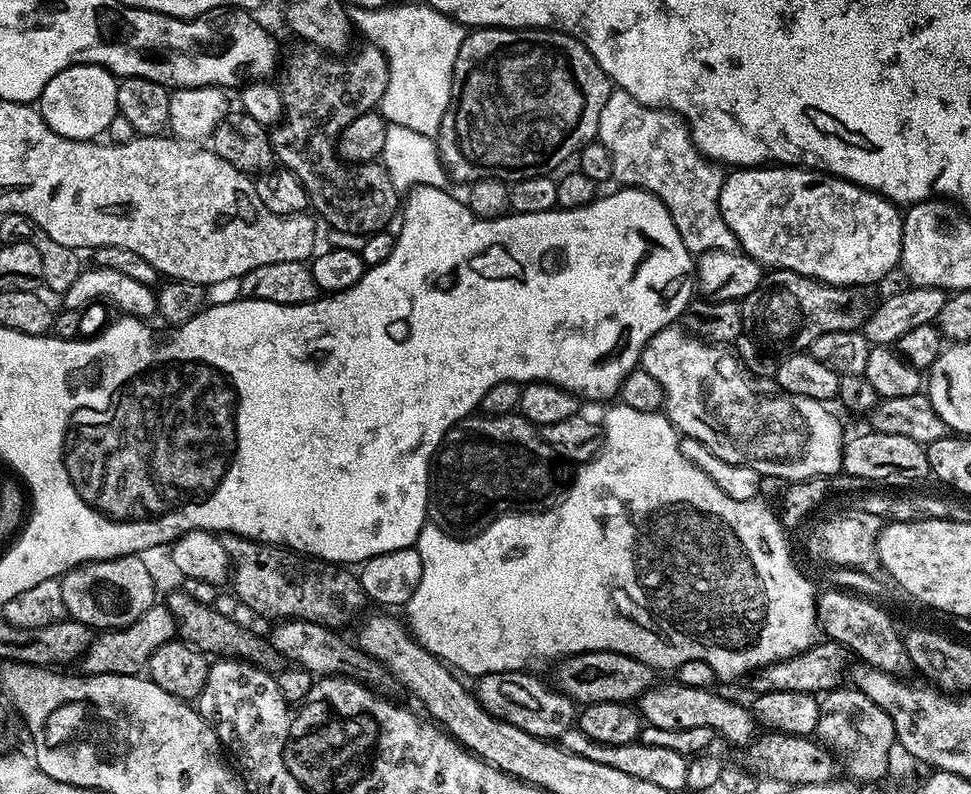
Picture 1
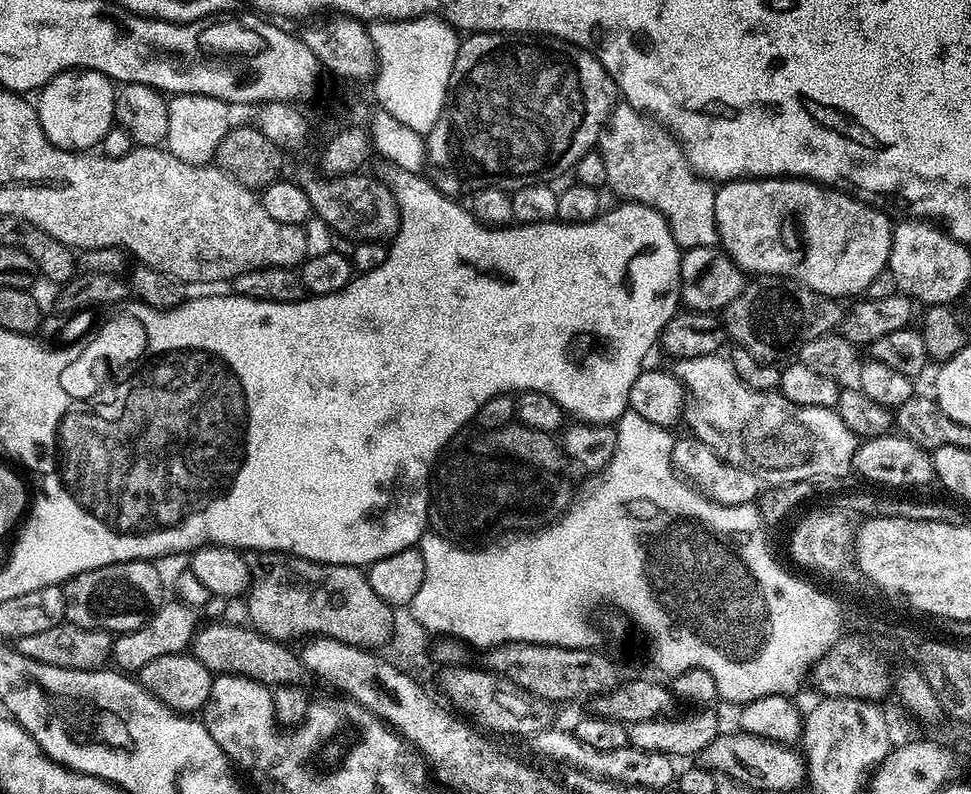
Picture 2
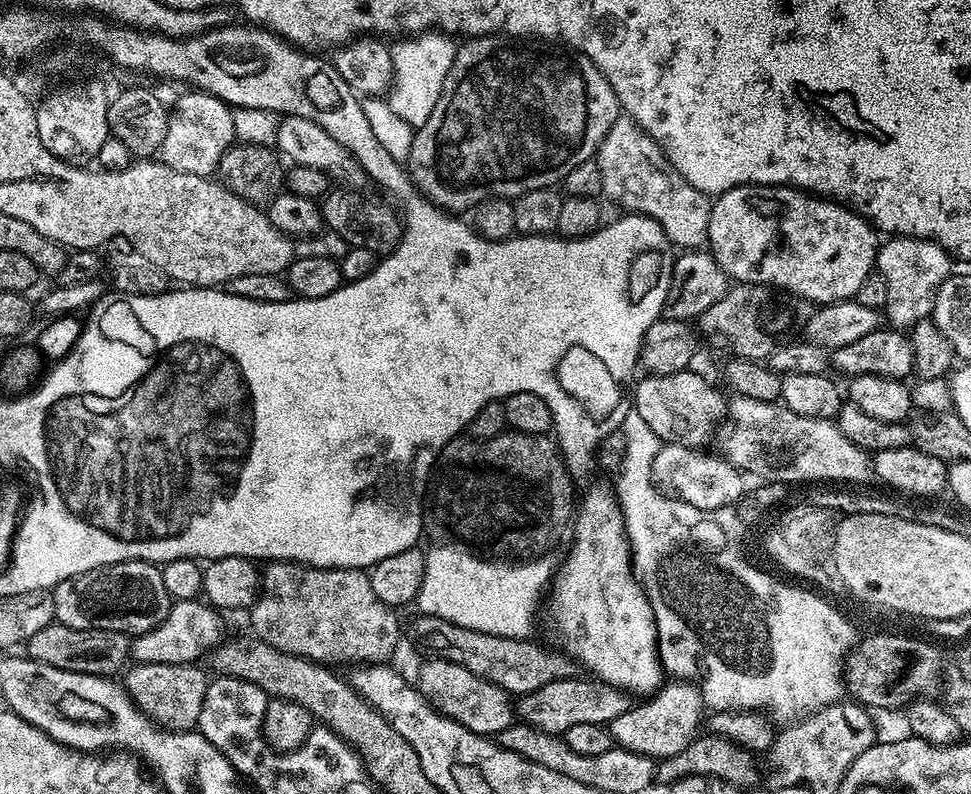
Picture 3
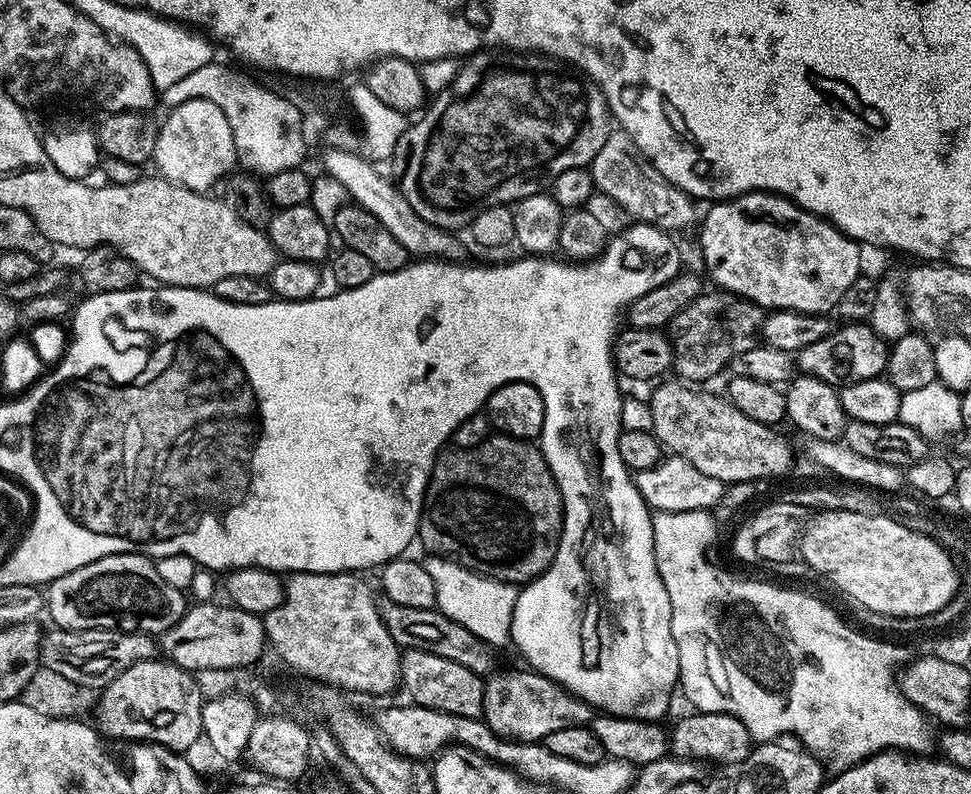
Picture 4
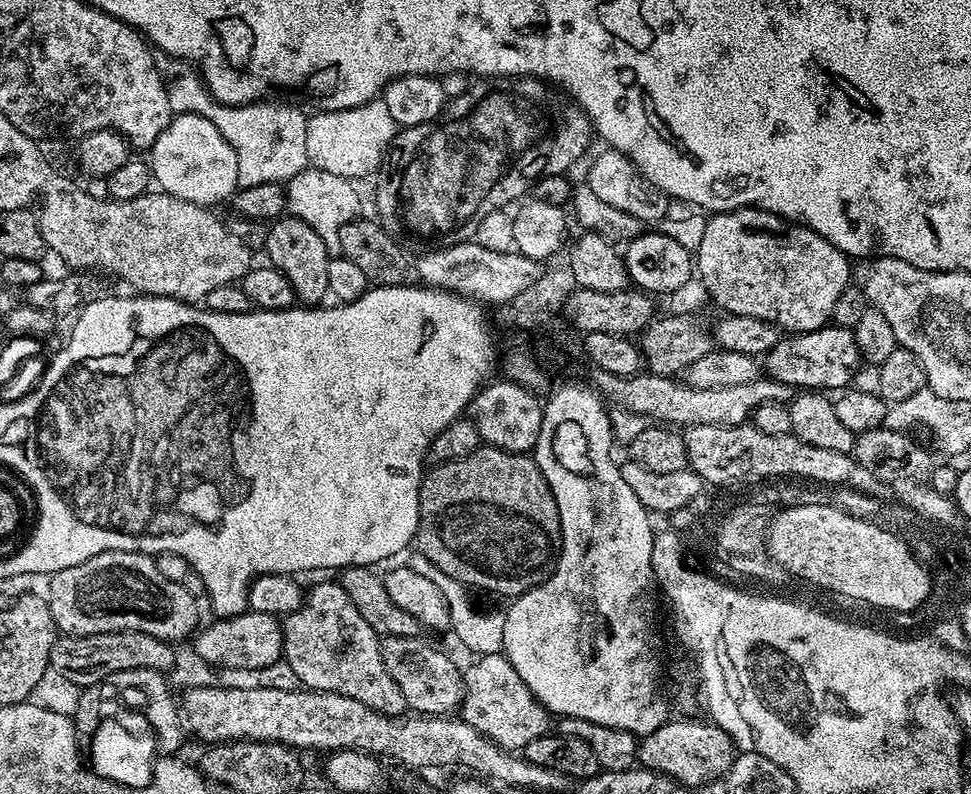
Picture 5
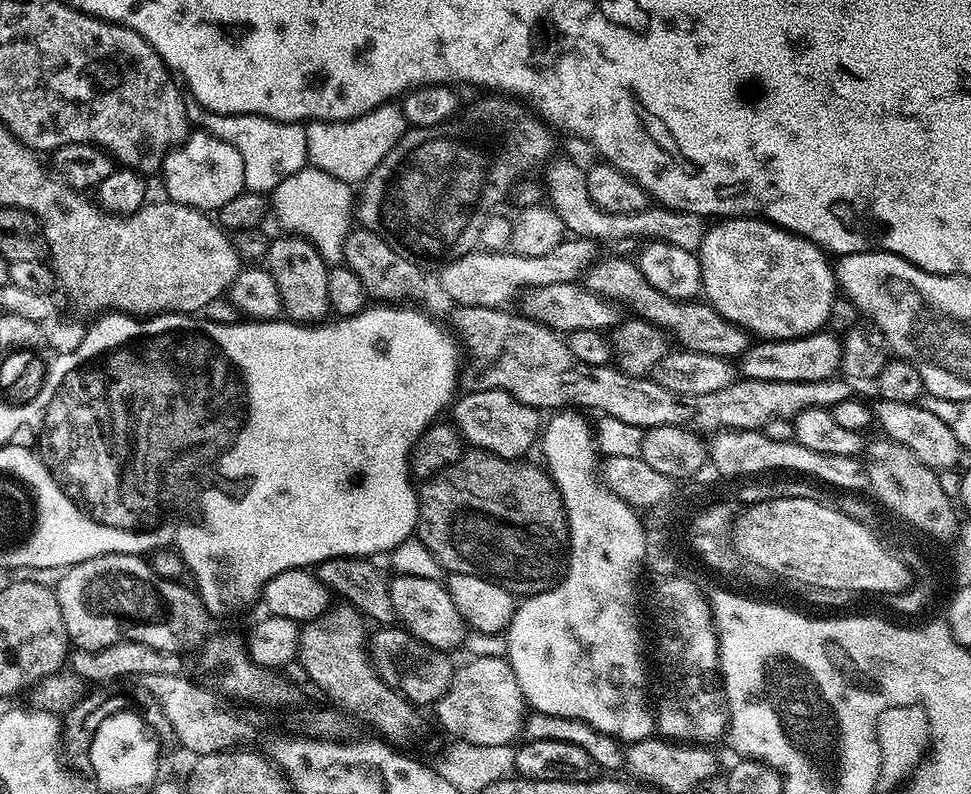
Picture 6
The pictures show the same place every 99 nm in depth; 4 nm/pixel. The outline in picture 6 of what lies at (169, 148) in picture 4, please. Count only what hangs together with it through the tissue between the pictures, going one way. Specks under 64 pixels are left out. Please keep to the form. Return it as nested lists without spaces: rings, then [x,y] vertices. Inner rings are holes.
[[[193,131],[183,144],[166,154],[162,177],[164,176],[164,192],[169,201],[173,204],[181,204],[187,208],[197,208],[202,213],[215,213],[230,198],[234,198],[240,192],[245,191],[244,171],[242,170],[242,157],[238,155],[238,150],[230,146],[230,142],[222,142],[217,136],[211,136],[209,132]]]

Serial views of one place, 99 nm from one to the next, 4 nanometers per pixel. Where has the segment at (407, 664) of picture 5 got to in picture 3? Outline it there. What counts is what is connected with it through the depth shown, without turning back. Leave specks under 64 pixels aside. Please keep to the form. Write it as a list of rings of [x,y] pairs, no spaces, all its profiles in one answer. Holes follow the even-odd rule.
[[[428,658],[425,661],[416,676],[415,683],[420,693],[443,716],[449,716],[454,722],[466,726],[466,730],[489,738],[495,738],[502,730],[506,730],[506,726],[514,723],[514,704],[509,692],[494,686],[494,682],[478,678],[478,674],[470,674],[466,666],[458,666],[449,660],[435,658]]]

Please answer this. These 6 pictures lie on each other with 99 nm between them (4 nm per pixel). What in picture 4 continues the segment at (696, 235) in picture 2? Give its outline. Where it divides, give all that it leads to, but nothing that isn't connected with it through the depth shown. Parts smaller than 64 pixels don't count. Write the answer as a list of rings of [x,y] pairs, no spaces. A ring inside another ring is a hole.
[[[613,130],[606,138],[602,150],[591,162],[592,177],[596,183],[597,193],[608,196],[622,210],[628,212],[633,221],[652,224],[669,234],[677,234],[683,228],[697,223],[697,205],[693,197],[674,186],[654,165],[645,160],[638,146],[622,130]]]

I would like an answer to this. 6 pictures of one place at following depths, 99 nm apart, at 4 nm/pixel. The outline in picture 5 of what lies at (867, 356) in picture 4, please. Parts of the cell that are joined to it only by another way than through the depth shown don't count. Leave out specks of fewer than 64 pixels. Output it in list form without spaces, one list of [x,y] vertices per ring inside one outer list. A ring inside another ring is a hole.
[[[825,326],[813,332],[797,332],[781,335],[778,346],[767,352],[762,358],[762,368],[771,379],[789,384],[794,390],[843,390],[853,383],[852,375],[862,368],[856,333],[851,328]]]

